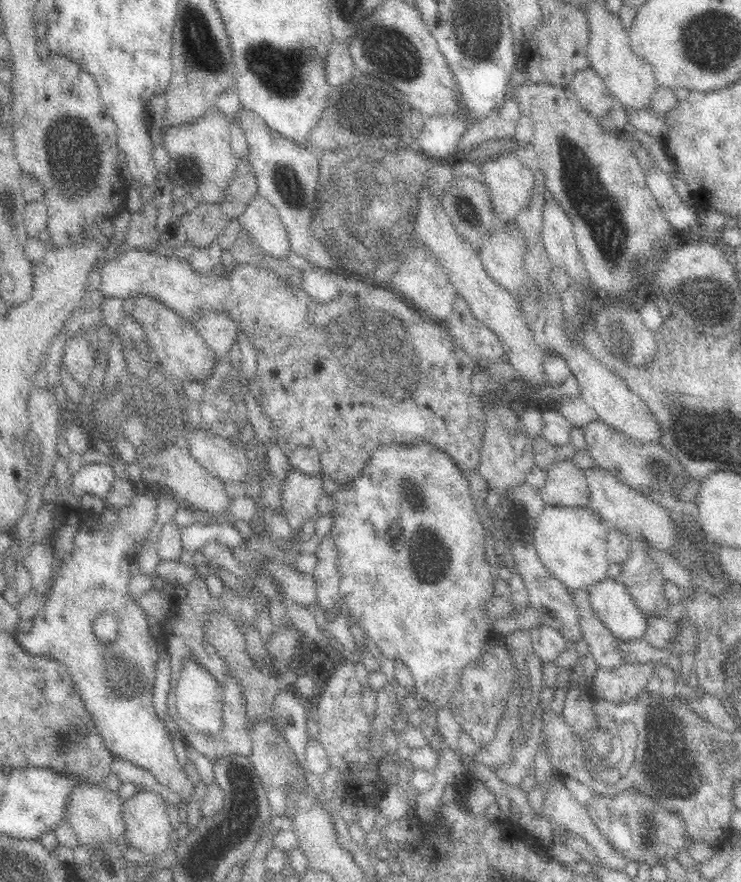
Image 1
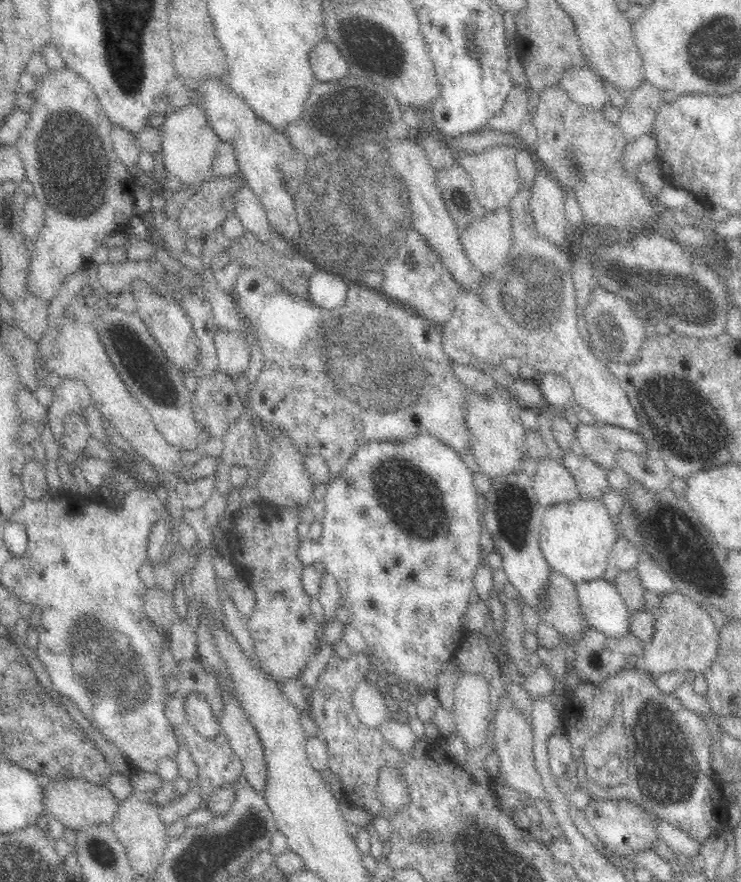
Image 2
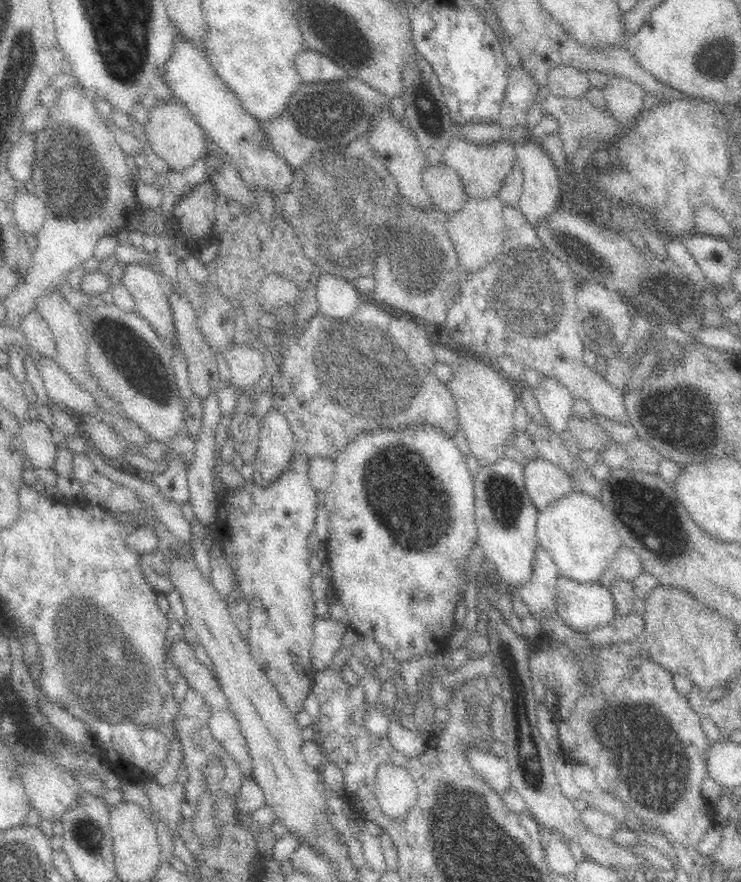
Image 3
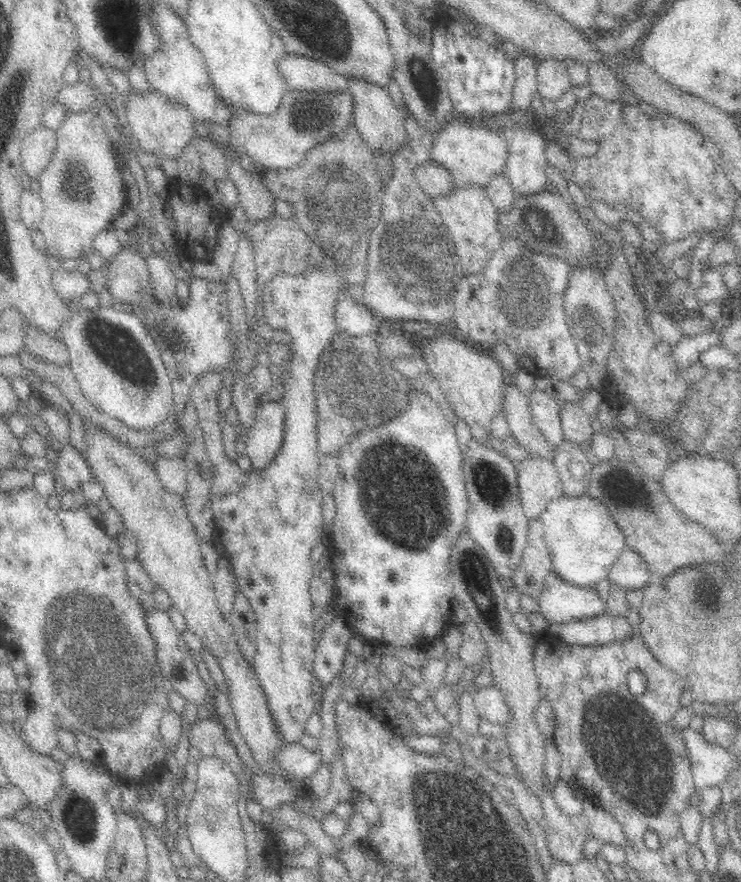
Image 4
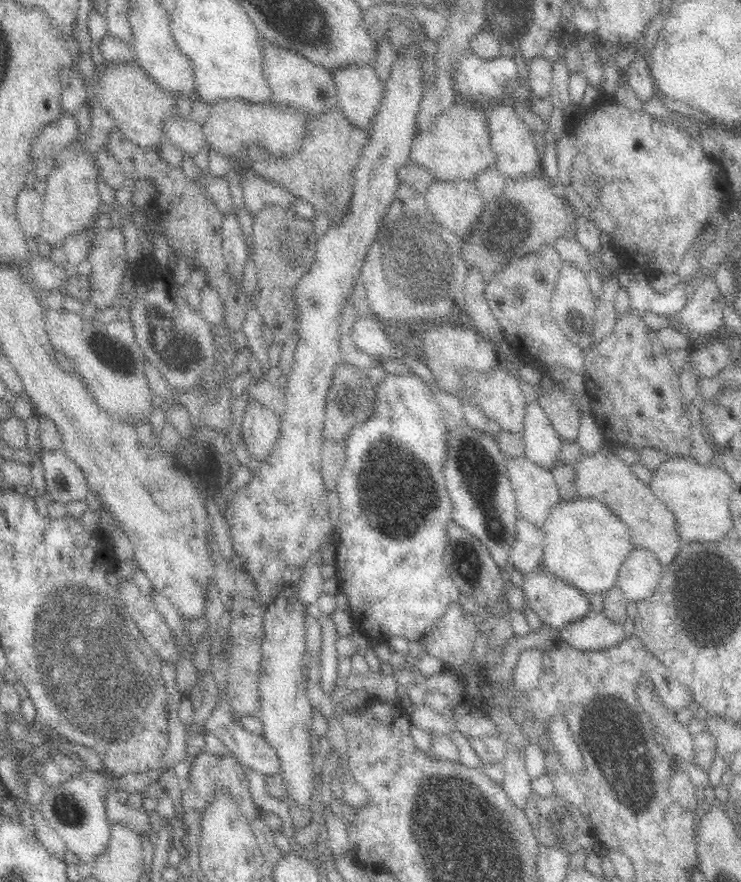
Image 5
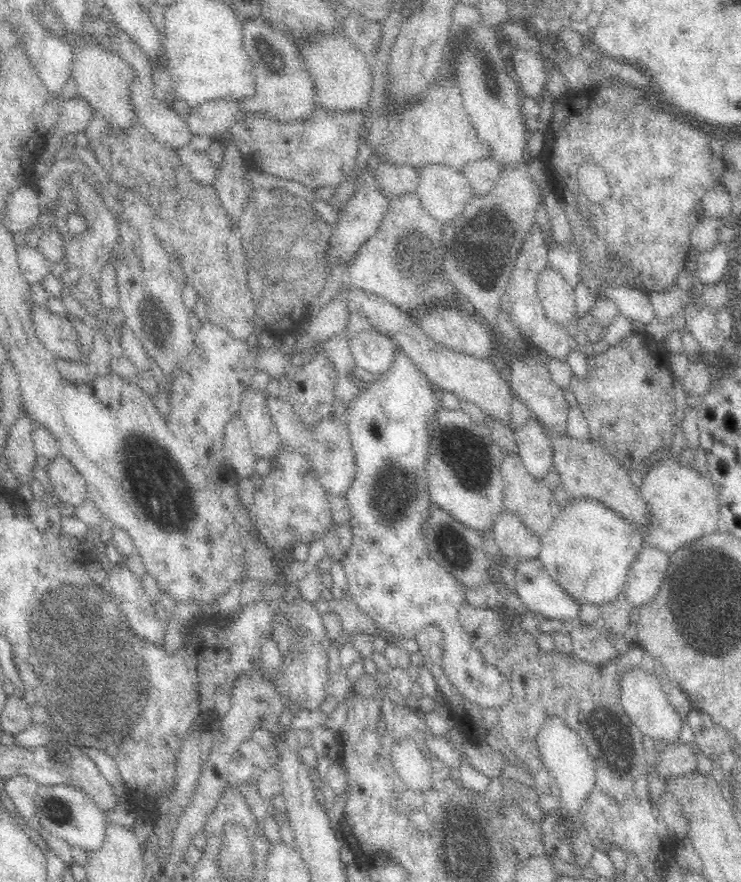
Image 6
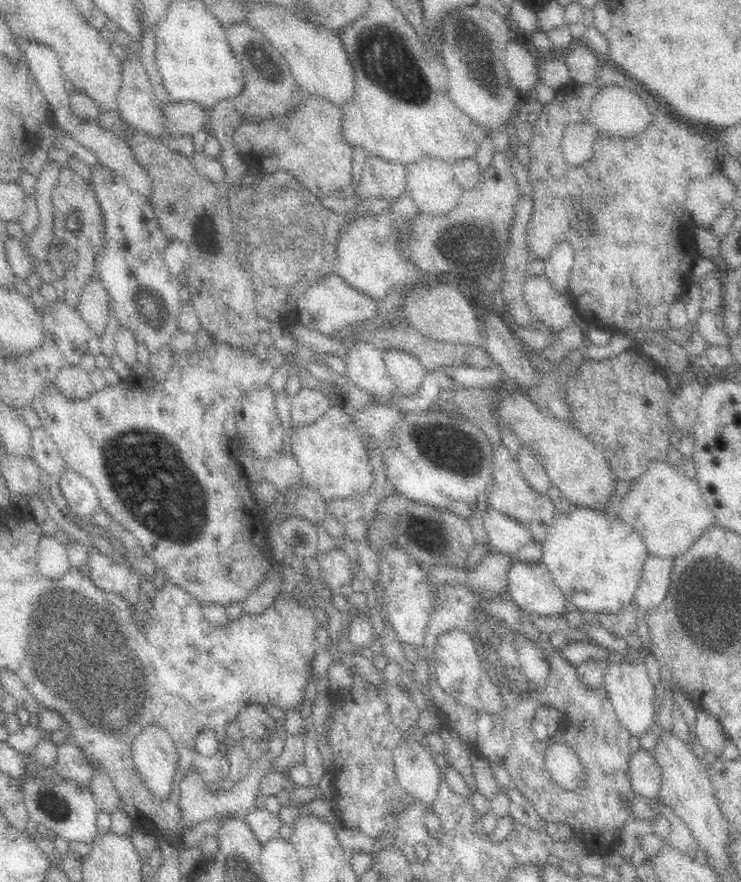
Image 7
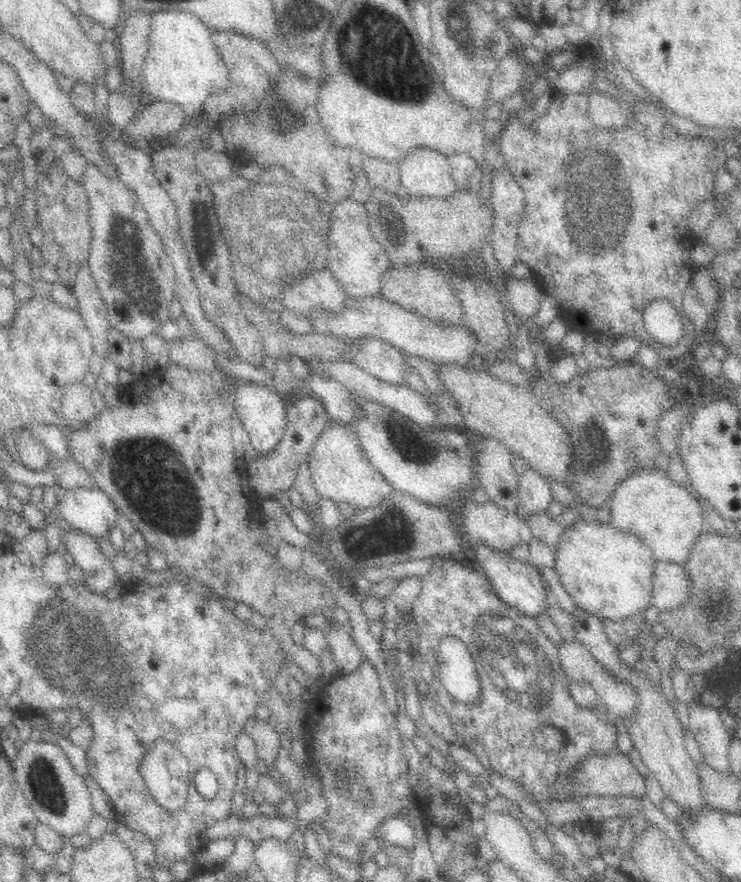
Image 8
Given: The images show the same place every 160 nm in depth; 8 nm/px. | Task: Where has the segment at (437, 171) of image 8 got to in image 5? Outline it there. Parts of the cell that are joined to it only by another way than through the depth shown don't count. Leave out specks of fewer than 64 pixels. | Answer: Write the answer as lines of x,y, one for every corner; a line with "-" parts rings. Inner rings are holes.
434,180
432,186
426,188
424,200
436,222
452,230
460,240
470,234
470,228
484,206
480,191
470,180
446,184
442,180

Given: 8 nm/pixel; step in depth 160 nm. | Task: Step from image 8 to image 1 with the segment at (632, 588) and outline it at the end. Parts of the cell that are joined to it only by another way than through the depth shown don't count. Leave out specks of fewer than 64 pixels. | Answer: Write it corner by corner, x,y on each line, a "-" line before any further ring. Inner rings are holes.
546,505
534,533
534,546
544,566
568,590
592,586
608,578
607,540
610,529
602,517
588,507

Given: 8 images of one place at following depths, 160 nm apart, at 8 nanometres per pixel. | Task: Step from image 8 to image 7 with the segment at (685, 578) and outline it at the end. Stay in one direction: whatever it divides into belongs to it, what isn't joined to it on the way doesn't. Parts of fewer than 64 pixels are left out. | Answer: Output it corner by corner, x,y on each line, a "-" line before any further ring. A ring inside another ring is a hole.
654,556
646,558
646,566
643,568
634,600
642,613
655,609
664,602
670,588
672,566
674,566
672,560

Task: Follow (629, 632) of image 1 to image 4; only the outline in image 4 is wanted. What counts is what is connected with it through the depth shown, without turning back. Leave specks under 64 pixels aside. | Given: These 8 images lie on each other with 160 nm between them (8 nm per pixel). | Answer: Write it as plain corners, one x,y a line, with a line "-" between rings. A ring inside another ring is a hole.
552,570
546,574
544,586
542,586
540,594
536,596
534,601
538,606
537,612
539,612
550,625
563,625
570,621
584,620
605,612
605,603
600,601
598,593
596,593
593,588
582,588
570,585

